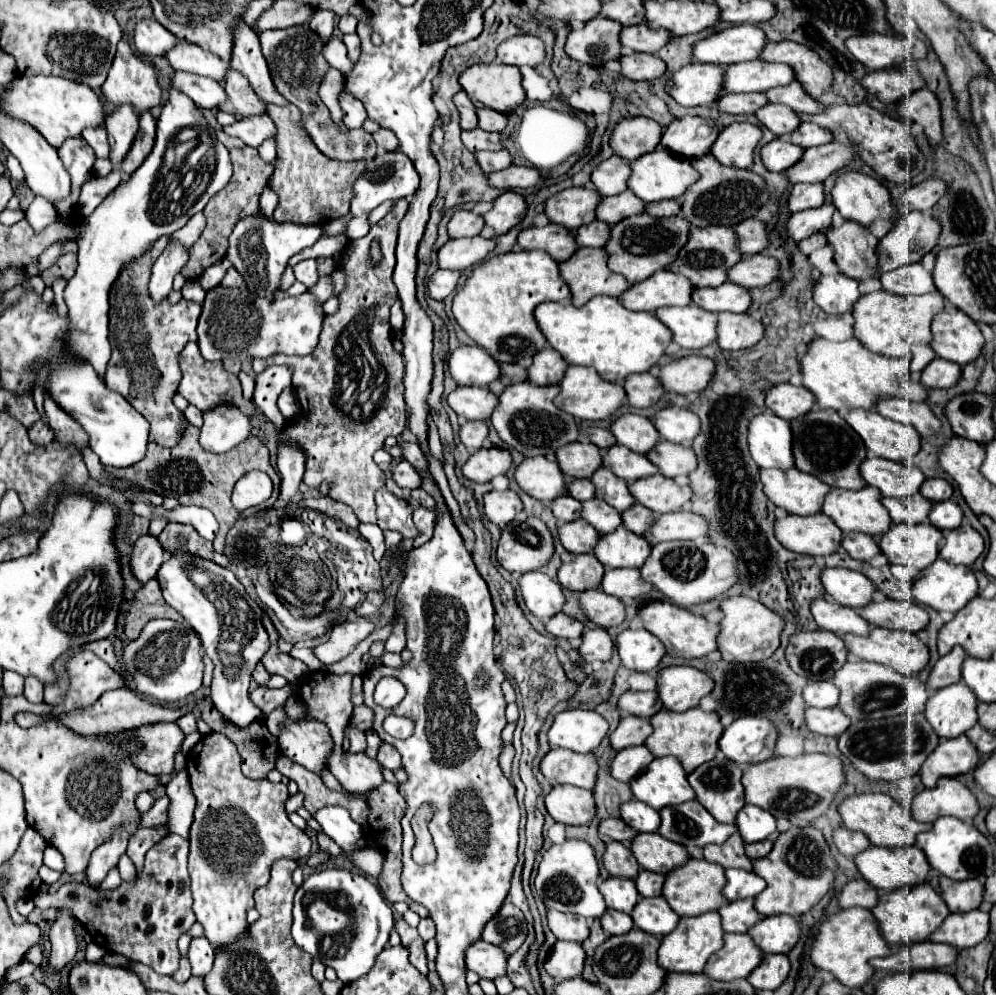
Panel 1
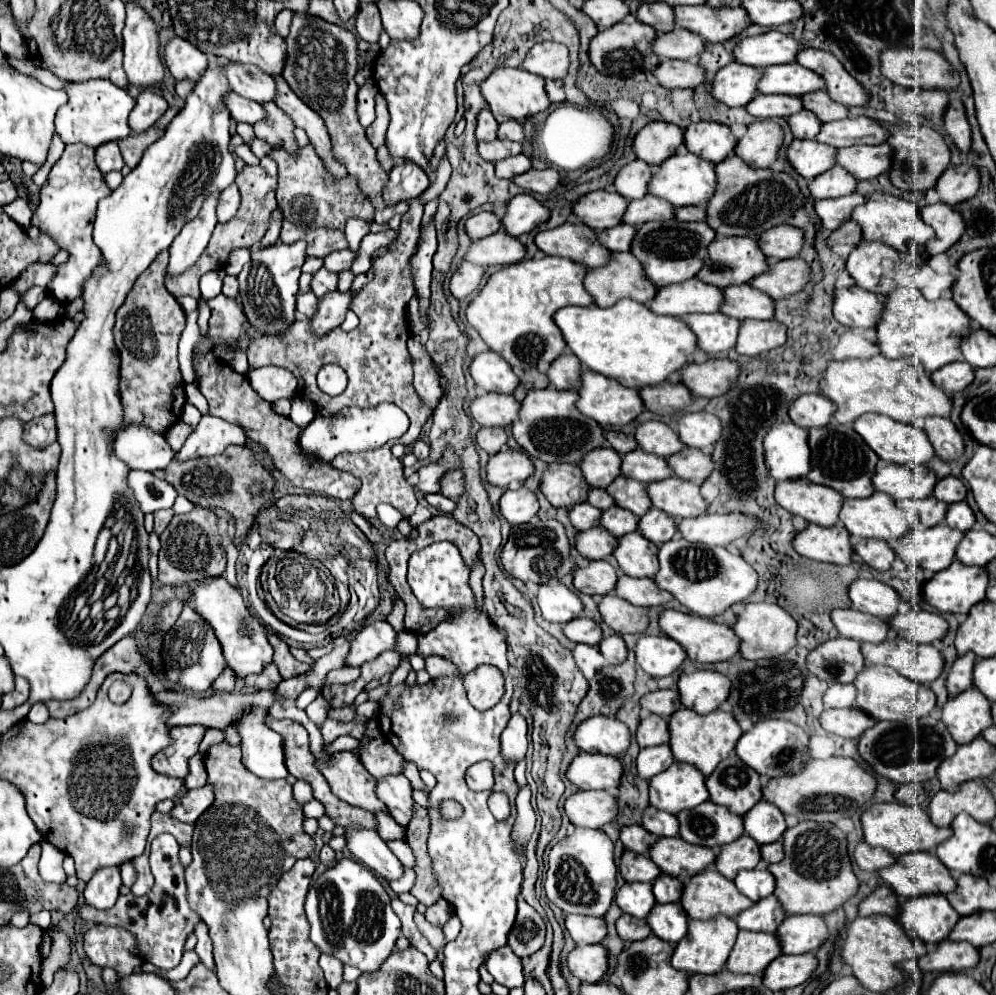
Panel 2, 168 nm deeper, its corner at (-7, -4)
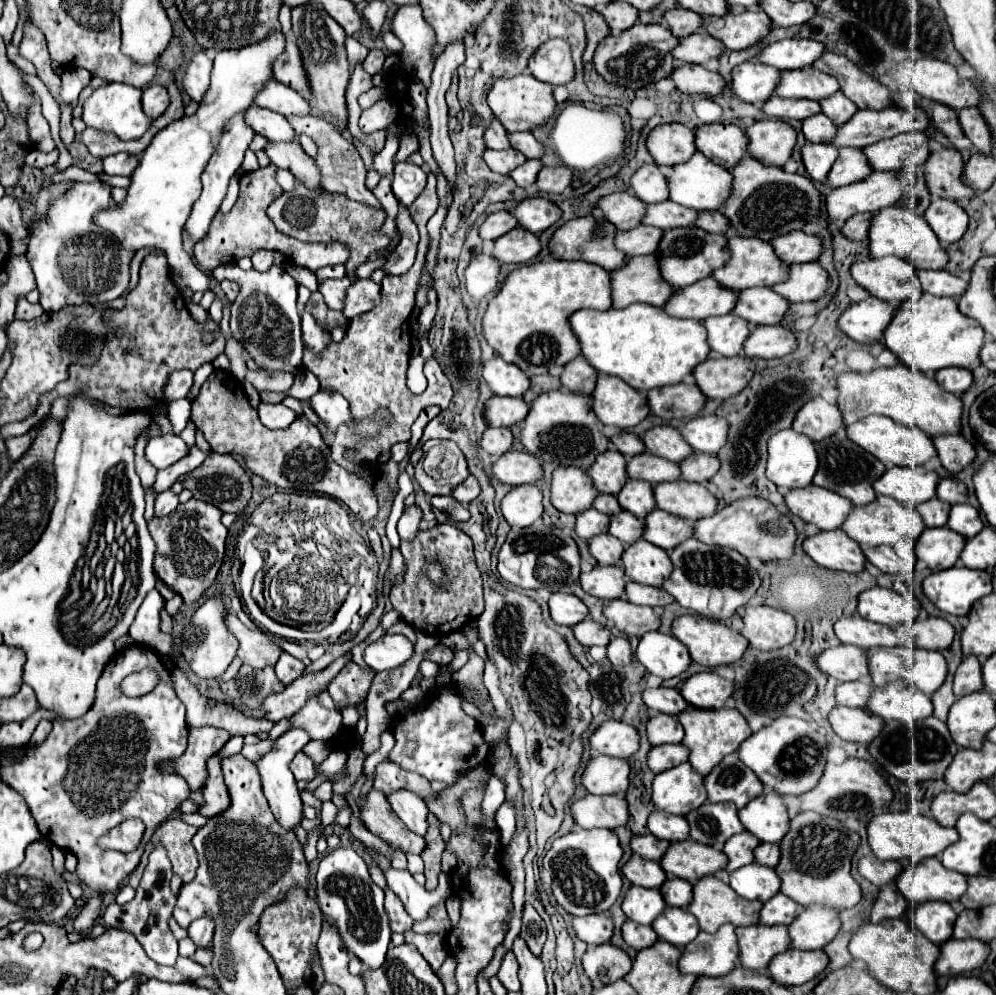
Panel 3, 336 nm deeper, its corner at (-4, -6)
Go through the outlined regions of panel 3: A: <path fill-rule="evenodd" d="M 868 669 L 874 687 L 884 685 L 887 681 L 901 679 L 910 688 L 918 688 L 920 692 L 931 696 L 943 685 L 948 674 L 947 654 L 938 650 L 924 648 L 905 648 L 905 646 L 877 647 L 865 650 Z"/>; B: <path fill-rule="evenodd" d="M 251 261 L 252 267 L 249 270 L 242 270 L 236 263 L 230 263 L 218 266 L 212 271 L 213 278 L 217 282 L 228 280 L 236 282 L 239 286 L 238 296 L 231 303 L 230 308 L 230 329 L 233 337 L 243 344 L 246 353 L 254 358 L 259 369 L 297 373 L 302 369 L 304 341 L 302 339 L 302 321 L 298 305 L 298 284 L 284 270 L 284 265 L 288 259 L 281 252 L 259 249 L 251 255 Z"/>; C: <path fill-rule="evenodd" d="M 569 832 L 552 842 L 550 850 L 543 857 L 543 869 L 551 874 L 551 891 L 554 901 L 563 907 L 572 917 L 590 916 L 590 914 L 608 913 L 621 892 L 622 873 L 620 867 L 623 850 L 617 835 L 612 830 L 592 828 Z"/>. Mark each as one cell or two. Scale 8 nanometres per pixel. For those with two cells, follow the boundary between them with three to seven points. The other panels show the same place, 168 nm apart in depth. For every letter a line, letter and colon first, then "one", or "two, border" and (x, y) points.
A: one
B: two, border (251, 267), (262, 271), (272, 264), (278, 264), (283, 267)
C: one

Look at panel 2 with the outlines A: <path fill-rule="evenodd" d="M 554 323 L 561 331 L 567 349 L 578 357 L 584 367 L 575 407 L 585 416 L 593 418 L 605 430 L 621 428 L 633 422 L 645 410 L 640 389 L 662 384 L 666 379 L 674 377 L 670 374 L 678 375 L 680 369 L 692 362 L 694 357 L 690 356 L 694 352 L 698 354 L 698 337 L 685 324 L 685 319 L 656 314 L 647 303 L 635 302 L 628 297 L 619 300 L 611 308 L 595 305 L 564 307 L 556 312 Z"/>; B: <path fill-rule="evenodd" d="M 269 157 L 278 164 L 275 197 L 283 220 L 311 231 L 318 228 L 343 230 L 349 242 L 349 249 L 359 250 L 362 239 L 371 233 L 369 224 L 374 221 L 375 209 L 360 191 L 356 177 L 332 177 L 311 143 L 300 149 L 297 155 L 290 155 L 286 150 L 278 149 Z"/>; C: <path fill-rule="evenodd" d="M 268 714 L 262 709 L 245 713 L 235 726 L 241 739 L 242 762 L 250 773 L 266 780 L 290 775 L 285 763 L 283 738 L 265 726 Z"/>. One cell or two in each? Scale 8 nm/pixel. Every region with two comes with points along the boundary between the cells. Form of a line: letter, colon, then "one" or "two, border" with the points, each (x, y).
A: two, border (584, 369), (592, 369), (597, 373), (615, 378), (628, 387), (634, 387), (639, 390)
B: two, border (369, 223), (363, 219), (351, 217), (345, 223), (344, 229)
C: one

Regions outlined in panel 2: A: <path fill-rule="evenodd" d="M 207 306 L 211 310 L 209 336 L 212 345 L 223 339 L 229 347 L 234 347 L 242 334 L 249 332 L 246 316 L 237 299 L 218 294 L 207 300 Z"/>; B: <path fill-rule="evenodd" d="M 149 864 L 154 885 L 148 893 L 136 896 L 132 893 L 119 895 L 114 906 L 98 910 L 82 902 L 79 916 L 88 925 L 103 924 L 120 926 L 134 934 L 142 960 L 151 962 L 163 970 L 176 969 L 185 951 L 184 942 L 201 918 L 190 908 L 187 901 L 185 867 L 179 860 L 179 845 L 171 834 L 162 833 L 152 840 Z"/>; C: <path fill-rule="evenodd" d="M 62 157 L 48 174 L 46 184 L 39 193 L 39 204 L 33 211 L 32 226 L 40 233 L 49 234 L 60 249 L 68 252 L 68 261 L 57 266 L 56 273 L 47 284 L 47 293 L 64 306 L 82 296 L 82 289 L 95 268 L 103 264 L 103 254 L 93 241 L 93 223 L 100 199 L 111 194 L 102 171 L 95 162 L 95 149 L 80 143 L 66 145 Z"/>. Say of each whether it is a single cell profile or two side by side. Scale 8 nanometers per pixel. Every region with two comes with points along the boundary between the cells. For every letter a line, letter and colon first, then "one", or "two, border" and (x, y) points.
A: one
B: one
C: one

